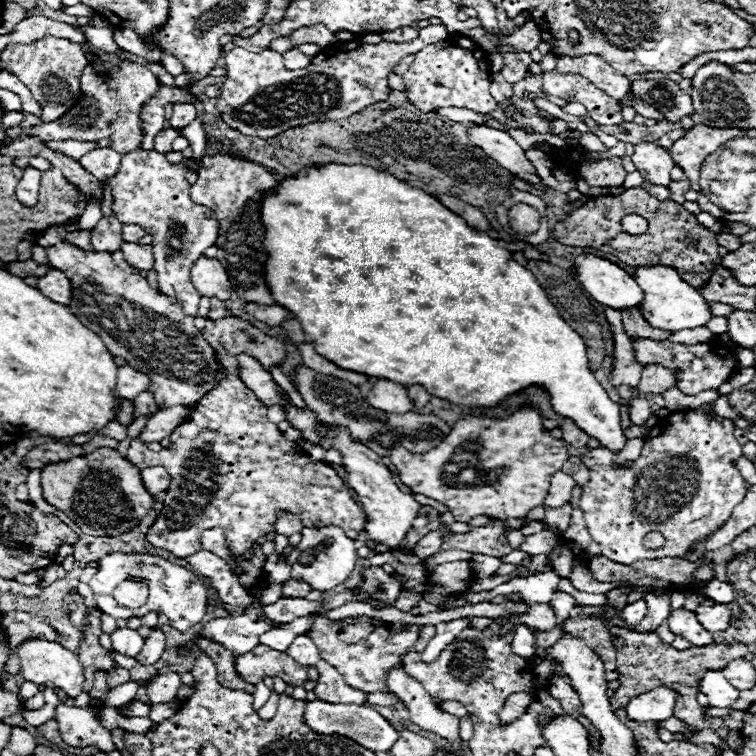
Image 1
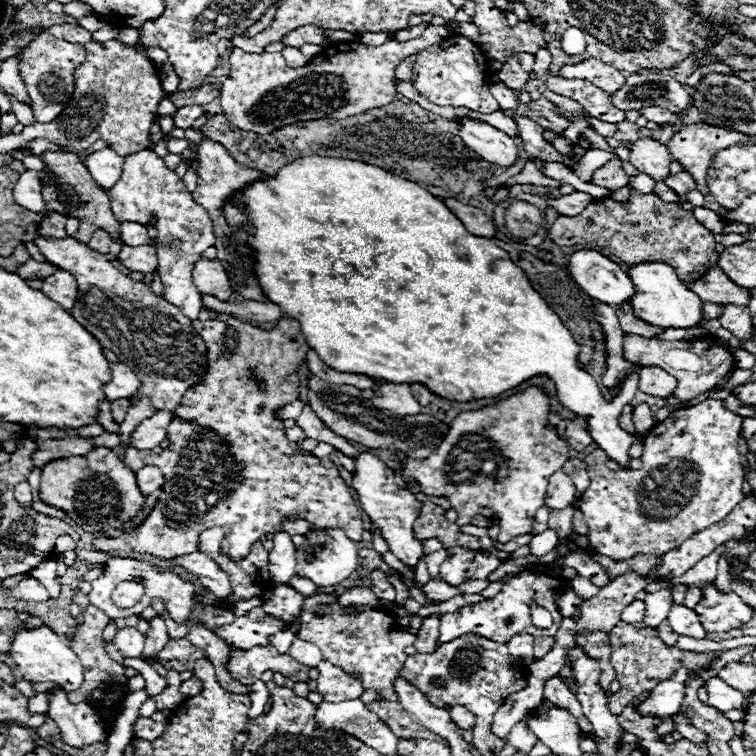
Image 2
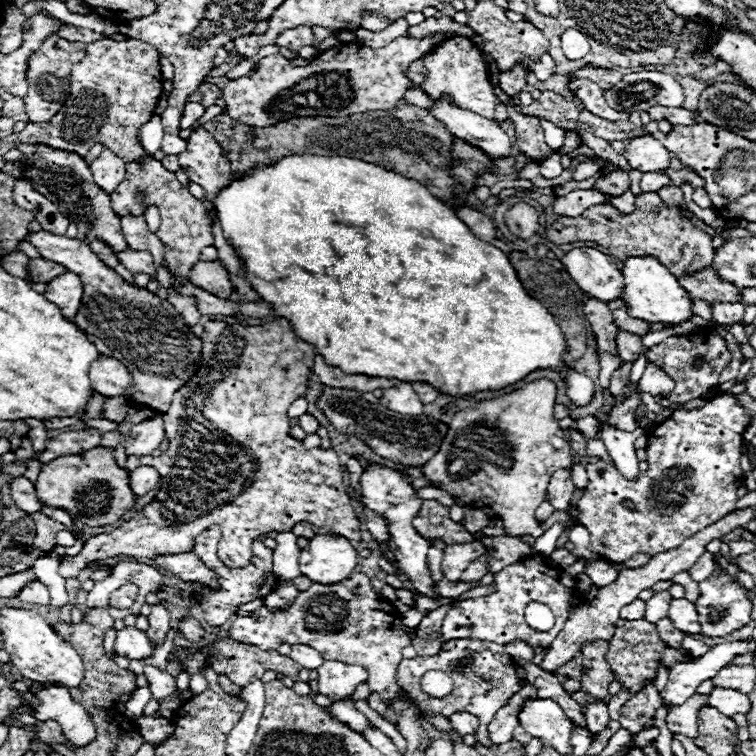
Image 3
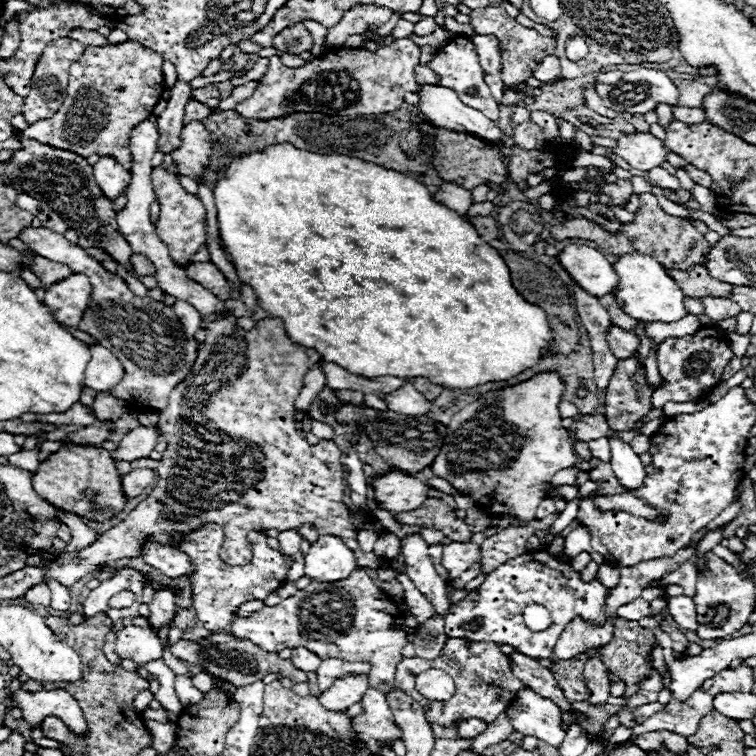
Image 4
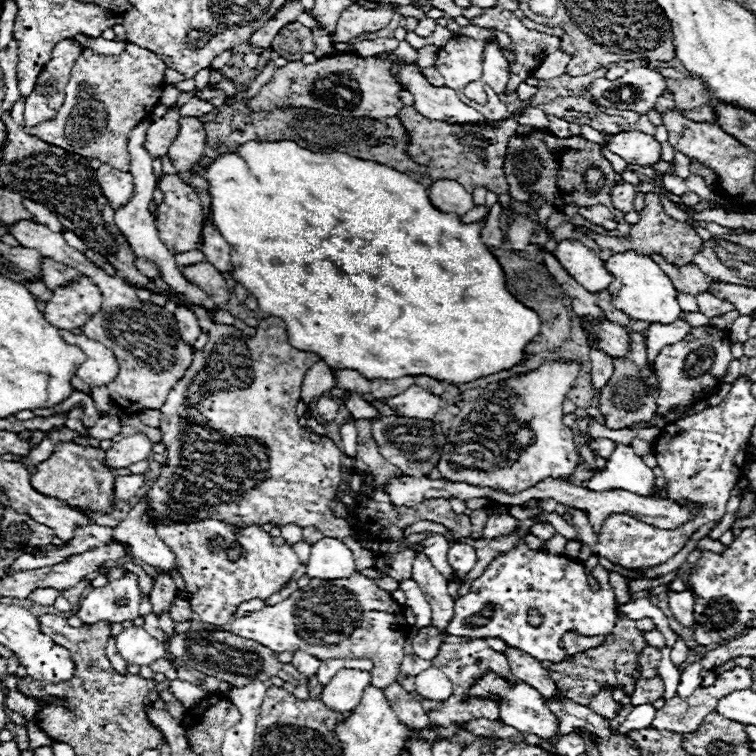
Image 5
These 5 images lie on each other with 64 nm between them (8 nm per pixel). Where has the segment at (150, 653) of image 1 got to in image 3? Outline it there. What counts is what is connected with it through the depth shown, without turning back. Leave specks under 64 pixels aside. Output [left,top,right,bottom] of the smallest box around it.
[146,600,170,646]

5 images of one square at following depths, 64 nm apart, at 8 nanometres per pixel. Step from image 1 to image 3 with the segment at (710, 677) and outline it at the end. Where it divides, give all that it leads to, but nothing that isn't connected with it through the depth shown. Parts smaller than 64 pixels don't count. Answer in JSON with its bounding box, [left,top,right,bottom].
[710,688,750,716]

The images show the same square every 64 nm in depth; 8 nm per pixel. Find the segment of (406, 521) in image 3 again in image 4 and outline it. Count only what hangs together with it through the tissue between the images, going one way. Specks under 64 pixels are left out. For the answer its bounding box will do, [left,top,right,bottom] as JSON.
[374,470,452,616]

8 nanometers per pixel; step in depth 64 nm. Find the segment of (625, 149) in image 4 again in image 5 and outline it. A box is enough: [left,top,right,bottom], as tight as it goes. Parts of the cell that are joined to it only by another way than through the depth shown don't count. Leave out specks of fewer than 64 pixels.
[602,130,660,166]

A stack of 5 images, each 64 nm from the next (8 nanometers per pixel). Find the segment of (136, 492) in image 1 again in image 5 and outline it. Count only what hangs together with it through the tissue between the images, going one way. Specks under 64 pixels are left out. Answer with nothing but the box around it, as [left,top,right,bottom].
[30,442,114,512]

